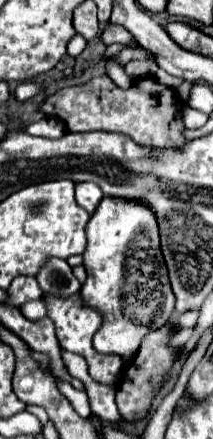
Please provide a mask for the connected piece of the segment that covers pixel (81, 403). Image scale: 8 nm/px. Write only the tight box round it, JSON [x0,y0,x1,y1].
[57,381,91,417]

